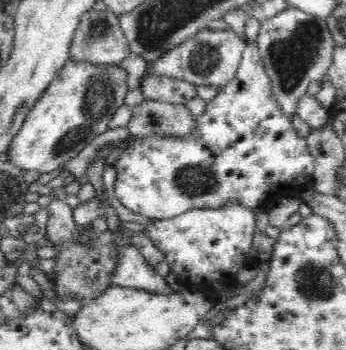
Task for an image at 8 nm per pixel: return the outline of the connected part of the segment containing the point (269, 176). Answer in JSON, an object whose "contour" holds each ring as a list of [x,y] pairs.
{"contour":[[[252,35],[246,42],[248,42],[248,46],[244,49],[242,62],[240,62],[239,69],[235,74],[235,79],[230,80],[224,87],[221,87],[222,89],[208,101],[207,107],[202,115],[194,116],[193,128],[188,135],[164,136],[154,134],[143,135],[142,137],[130,136],[125,140],[124,151],[118,155],[118,159],[116,159],[113,167],[118,174],[116,183],[114,183],[114,195],[126,209],[130,209],[132,213],[146,215],[146,217],[155,220],[172,219],[191,209],[222,209],[222,207],[234,205],[234,203],[240,207],[252,210],[252,213],[254,214],[270,213],[270,209],[276,207],[276,205],[280,203],[282,197],[301,198],[304,193],[311,189],[314,184],[313,174],[316,167],[316,158],[314,158],[314,154],[309,150],[307,139],[298,135],[298,131],[296,131],[294,125],[292,125],[292,120],[284,114],[284,111],[280,108],[280,105],[276,100],[276,96],[274,96],[274,93],[272,92],[272,81],[266,72],[256,37]]]}

